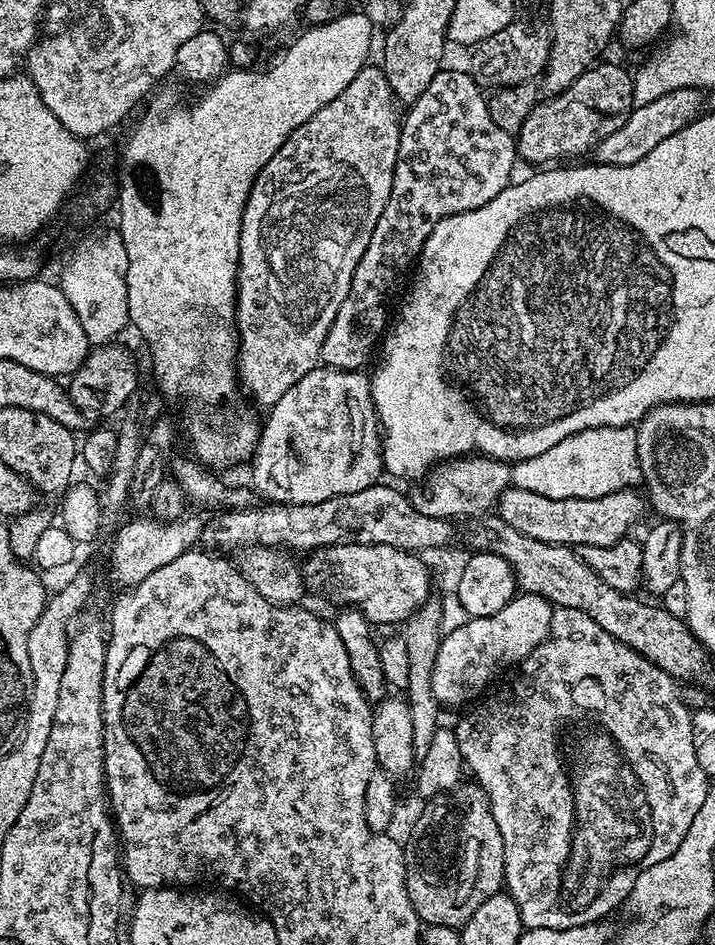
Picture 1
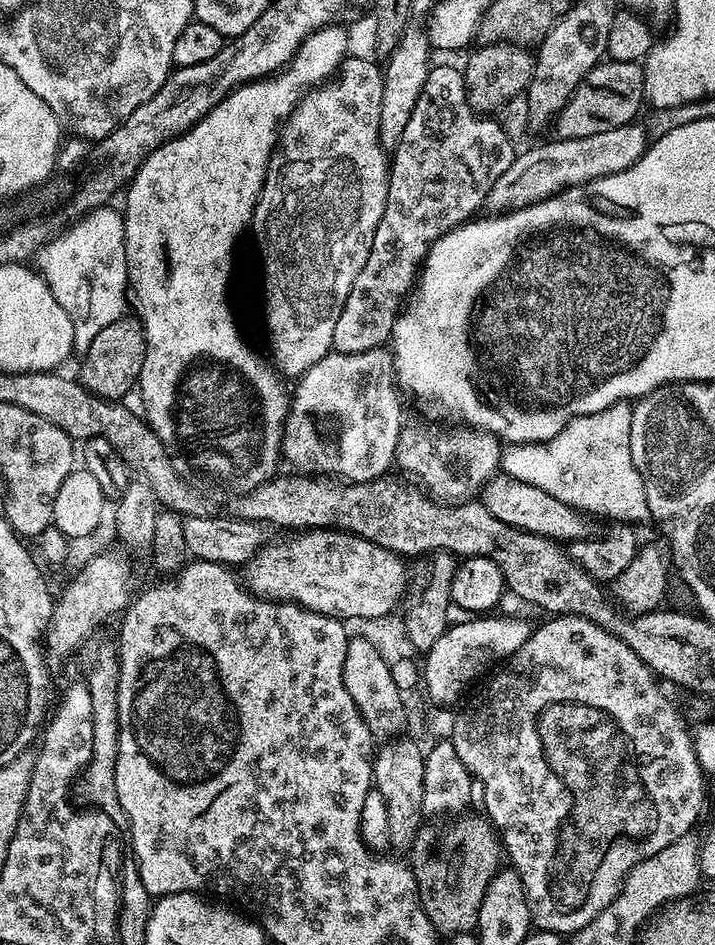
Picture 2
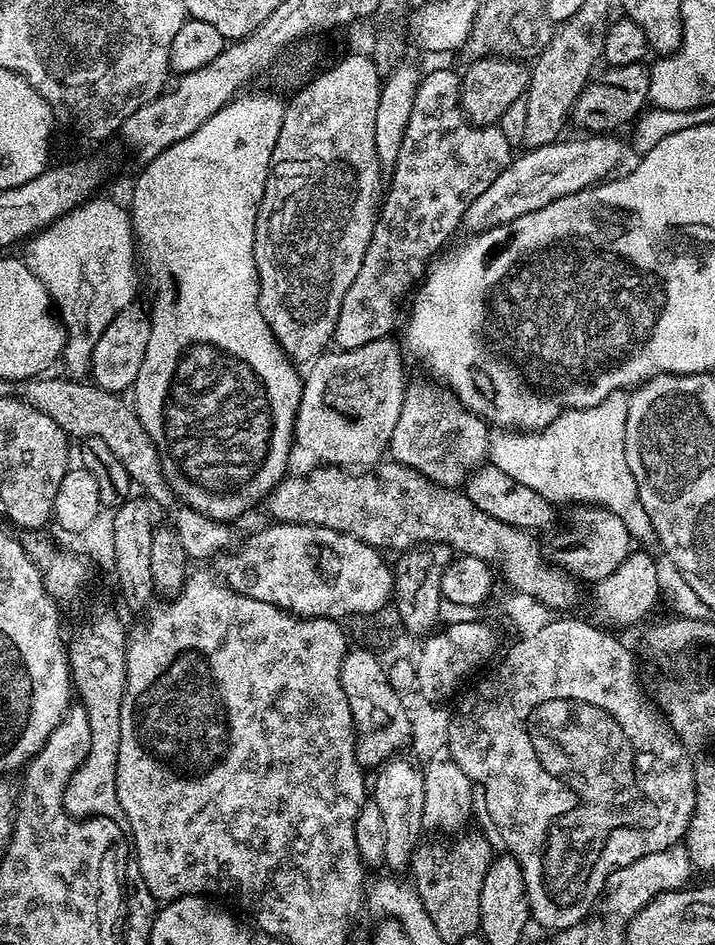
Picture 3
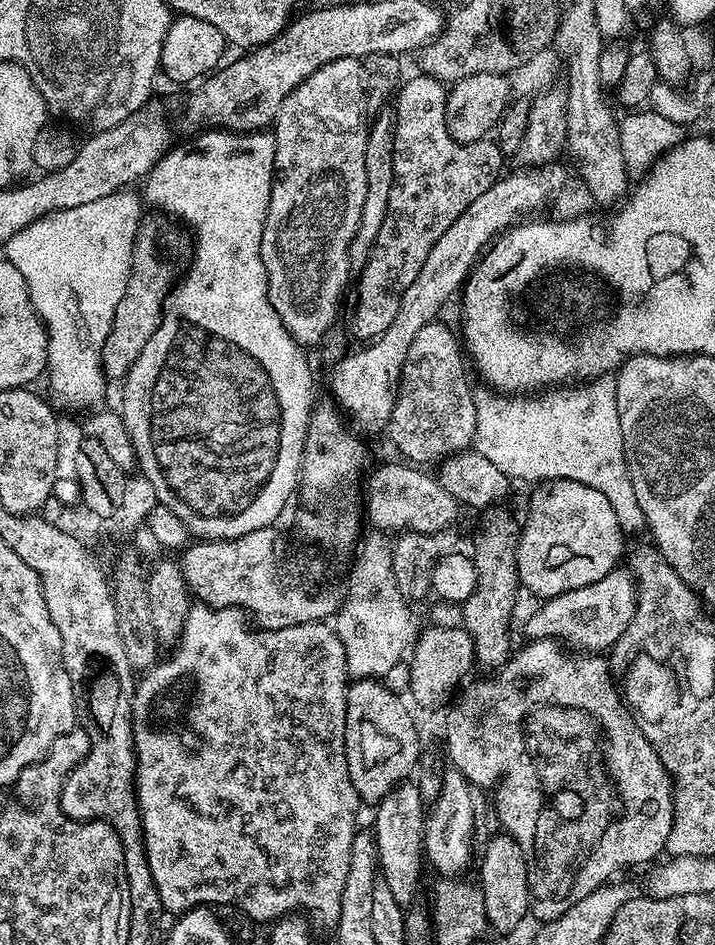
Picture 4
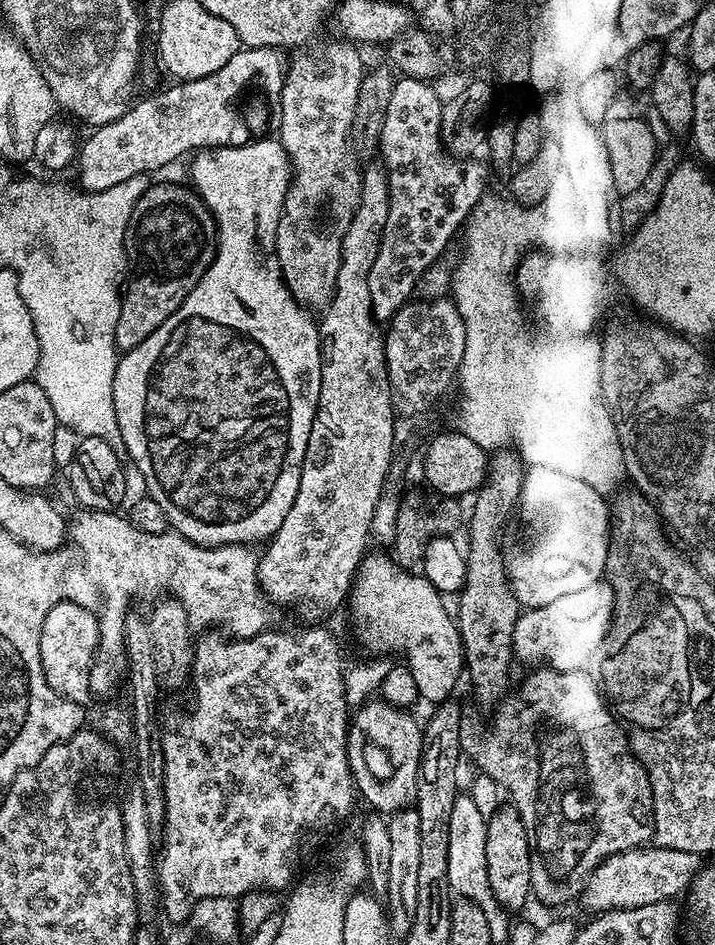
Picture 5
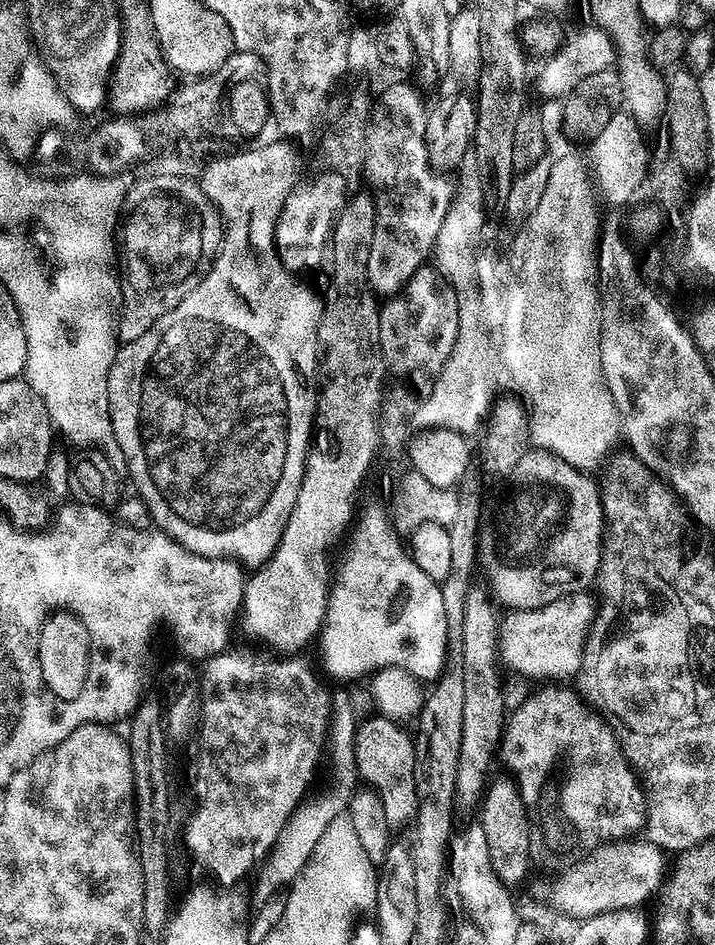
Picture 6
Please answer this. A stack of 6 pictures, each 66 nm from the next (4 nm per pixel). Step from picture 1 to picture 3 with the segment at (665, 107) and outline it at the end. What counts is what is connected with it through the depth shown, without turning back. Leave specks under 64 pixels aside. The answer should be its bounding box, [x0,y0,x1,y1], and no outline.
[462,136,624,234]

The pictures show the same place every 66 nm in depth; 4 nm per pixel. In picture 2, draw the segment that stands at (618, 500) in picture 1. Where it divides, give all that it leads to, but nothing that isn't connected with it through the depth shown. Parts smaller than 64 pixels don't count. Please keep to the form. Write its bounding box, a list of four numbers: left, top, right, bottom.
[482,474,597,542]

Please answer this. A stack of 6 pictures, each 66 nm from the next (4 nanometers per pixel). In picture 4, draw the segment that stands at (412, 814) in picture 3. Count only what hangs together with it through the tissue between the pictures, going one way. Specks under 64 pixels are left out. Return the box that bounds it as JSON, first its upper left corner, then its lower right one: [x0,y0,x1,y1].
[375,782,426,906]

